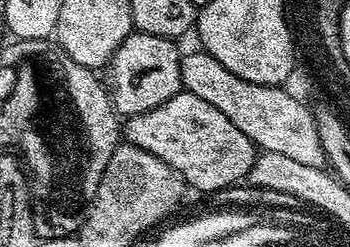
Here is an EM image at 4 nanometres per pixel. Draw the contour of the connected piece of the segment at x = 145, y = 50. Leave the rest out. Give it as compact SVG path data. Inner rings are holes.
M132 31L117 47L109 62L111 81L109 92L113 98L116 114L124 118L132 117L138 113L149 111L183 89L181 75L181 50L170 37L149 35Z

